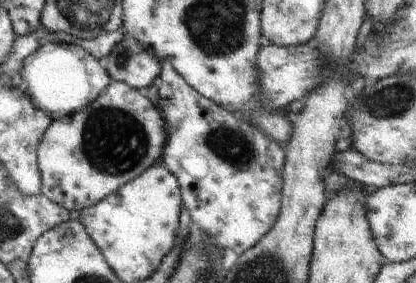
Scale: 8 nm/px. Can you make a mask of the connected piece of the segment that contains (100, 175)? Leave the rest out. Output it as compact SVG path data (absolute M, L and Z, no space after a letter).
M114 81L97 100L93 100L85 110L52 120L51 126L43 134L37 149L38 168L41 174L41 193L51 202L63 206L67 211L81 211L104 200L117 192L123 184L140 176L147 168L162 159L167 141L164 119L148 98L138 90Z

